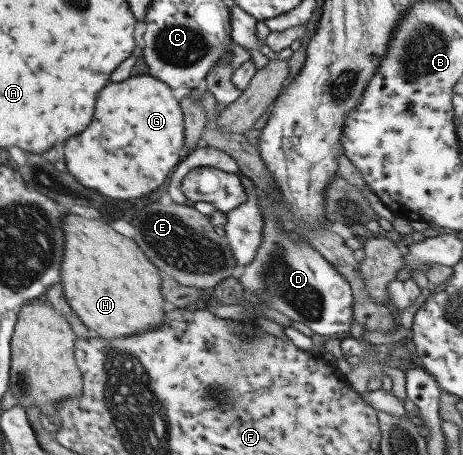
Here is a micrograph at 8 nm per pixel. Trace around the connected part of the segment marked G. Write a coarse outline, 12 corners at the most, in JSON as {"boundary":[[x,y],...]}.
{"boundary":[[151,76],[99,92],[69,174],[127,200],[181,158],[183,112]]}

